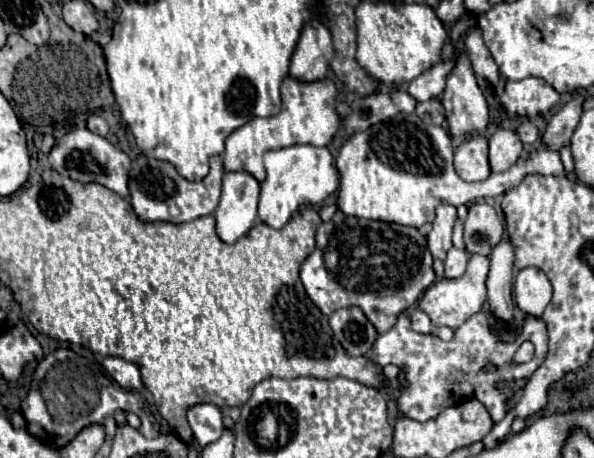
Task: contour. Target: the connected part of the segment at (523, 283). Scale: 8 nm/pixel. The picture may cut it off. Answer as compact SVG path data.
M522 268L514 280L516 306L530 316L540 316L550 304L552 284L540 268Z

